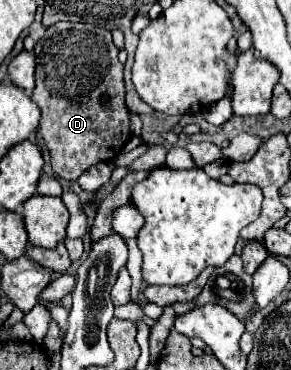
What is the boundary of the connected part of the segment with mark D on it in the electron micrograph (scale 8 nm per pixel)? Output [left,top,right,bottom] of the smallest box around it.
[31,21,131,179]

